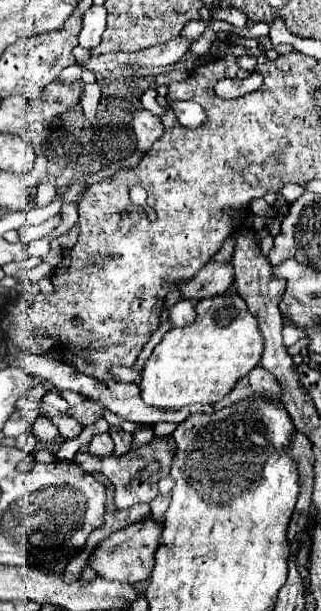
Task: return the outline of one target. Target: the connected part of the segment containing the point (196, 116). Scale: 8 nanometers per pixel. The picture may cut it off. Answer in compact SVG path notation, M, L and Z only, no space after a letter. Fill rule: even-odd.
M179 101L179 103L173 103L171 107L179 123L183 123L183 127L197 127L207 117L205 111L195 101Z

